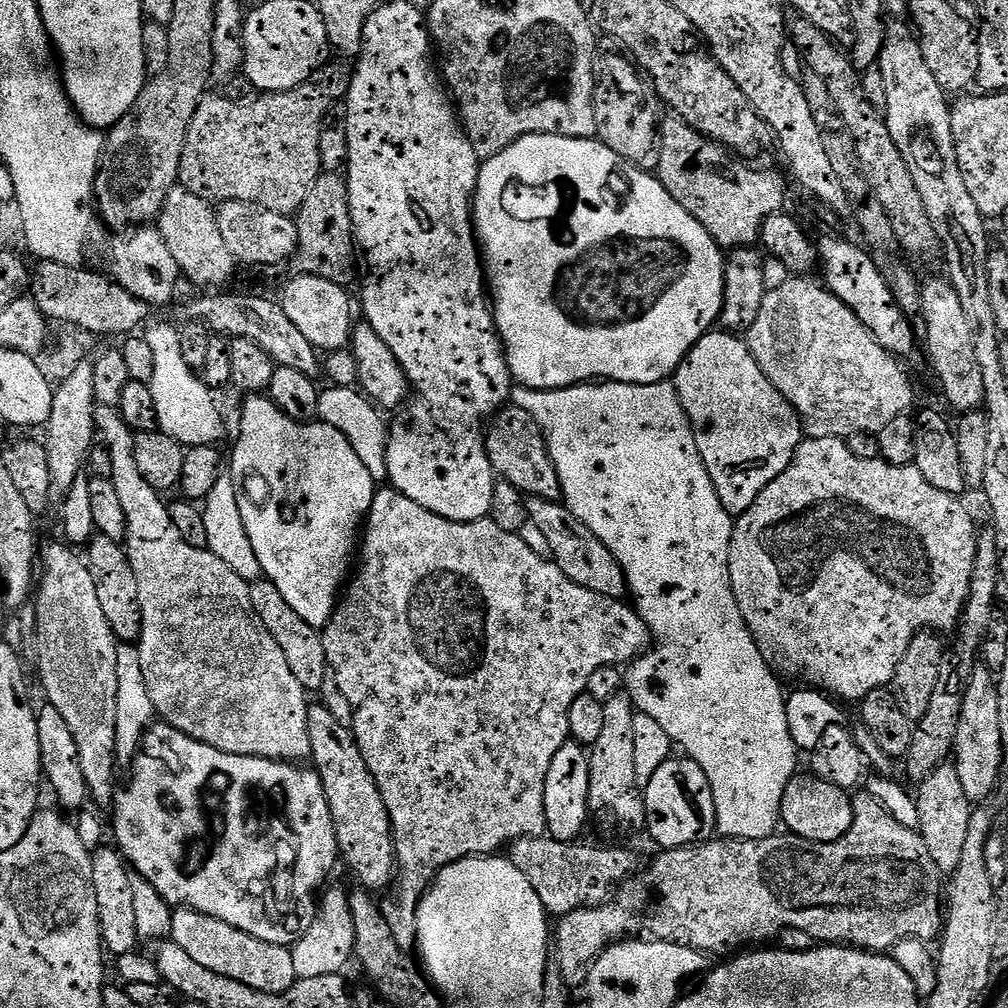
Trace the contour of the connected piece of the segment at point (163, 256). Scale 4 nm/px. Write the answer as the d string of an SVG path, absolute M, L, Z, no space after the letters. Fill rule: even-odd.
M140 226L127 234L116 234L108 244L108 268L113 280L130 294L134 294L145 303L168 304L176 292L176 283L181 283L182 273L170 246L162 238L159 227Z

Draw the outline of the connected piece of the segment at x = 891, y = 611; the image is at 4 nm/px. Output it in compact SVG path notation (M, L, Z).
M835 436L801 440L790 466L782 470L782 474L778 474L778 478L774 478L774 482L770 482L770 486L766 486L766 490L758 494L758 498L754 498L754 506L750 506L750 510L735 517L732 526L728 555L730 582L734 598L738 602L738 610L742 610L742 618L752 631L760 653L781 673L784 671L792 676L805 676L812 683L809 685L841 701L859 702L866 694L889 687L903 655L916 635L925 630L937 634L951 633L960 623L960 615L964 613L970 594L978 535L978 527L976 528L975 522L972 521L971 514L964 509L964 502L961 497L951 496L946 494L946 490L937 490L930 486L930 482L926 482L926 478L922 478L922 474L911 464L894 466L882 459L858 458L850 450L847 439Z

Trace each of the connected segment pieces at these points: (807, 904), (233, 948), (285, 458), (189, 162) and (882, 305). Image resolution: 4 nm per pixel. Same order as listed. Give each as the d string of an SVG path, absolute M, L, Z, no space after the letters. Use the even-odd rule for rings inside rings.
M857 791L852 796L852 804L854 810L853 826L851 826L844 837L838 838L837 841L824 843L822 841L808 841L804 837L791 834L783 834L784 836L773 834L761 840L753 838L742 840L713 838L691 848L669 848L661 851L659 853L661 856L649 866L648 872L641 871L635 878L625 880L623 884L619 885L618 891L609 899L607 904L599 904L596 908L583 908L559 917L558 936L556 932L558 956L560 958L558 969L564 976L568 987L572 990L577 990L577 988L583 989L587 985L588 975L594 966L594 962L607 950L610 944L639 936L644 938L651 937L652 940L666 940L670 944L683 944L705 954L711 954L713 957L715 957L714 955L724 956L720 958L731 957L749 946L767 945L764 944L767 940L775 941L786 928L802 930L806 934L813 936L818 942L823 942L828 946L851 946L877 954L887 953L895 948L898 942L903 940L932 942L932 939L934 939L933 941L935 941L942 932L942 904L940 908L940 890L942 894L940 880L942 880L942 873L938 870L938 866L934 864L934 858L930 858L930 850L926 850L926 842L922 842L917 829L902 826L902 822L895 820L886 811L886 806L882 806L882 802L875 800L868 791Z
M177 908L173 911L173 939L182 946L194 962L214 970L214 974L226 974L250 990L262 990L270 994L283 994L290 991L297 982L293 949L283 944L262 942L218 918L196 912L192 908Z
M252 394L245 400L248 401L245 402L244 409L240 412L240 437L236 440L236 460L240 463L241 470L244 471L245 497L243 496L243 499L246 504L246 499L248 499L248 504L252 507L248 508L247 504L247 507L243 509L244 525L250 534L250 540L260 562L263 575L271 580L272 585L282 594L282 598L286 598L286 602L290 602L290 610L297 611L298 618L302 618L311 628L317 630L327 629L328 625L332 623L332 617L336 614L336 606L341 599L342 589L349 579L350 569L354 564L354 553L358 548L358 537L361 535L362 525L365 523L378 491L377 477L365 466L362 458L354 450L354 446L350 446L348 439L338 430L334 430L334 426L323 422L295 420L292 416L287 416L272 399L264 394Z
M340 62L344 64L328 64L325 63L319 70L316 72L316 75L312 77L311 80L308 80L304 84L300 84L296 88L291 88L288 92L265 92L263 94L252 94L256 96L244 96L241 100L235 100L232 96L212 96L213 94L205 95L204 100L198 106L198 110L194 114L194 122L190 126L188 131L188 144L184 148L184 162L182 165L182 184L183 187L187 188L189 192L198 194L198 198L209 202L215 202L217 205L228 204L231 200L237 200L238 202L246 202L247 204L255 204L257 208L266 211L266 212L283 212L285 214L296 214L299 213L300 208L306 202L306 198L312 193L312 187L315 186L316 180L319 176L322 175L322 169L320 166L320 139L322 138L322 130L324 129L326 121L329 119L330 113L333 108L337 107L347 97L350 86L352 85L352 74L354 71L353 65L348 62Z
M828 236L824 241L822 239L819 241L818 260L822 265L822 272L824 268L823 283L839 300L846 302L846 306L850 306L850 310L854 310L854 314L858 314L862 326L866 326L866 330L870 330L870 334L874 334L876 341L886 351L897 358L905 358L904 356L910 355L918 347L916 335L912 333L911 319L905 316L904 311L898 306L886 278L878 270L878 266L874 266L874 262L868 256L867 251L859 243L856 244L851 244L848 240L839 240L836 236Z

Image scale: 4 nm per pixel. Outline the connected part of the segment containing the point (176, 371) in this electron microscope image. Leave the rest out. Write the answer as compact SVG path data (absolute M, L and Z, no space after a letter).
M168 324L147 333L146 339L150 342L156 359L156 374L150 387L159 412L159 431L185 446L219 445L219 440L224 436L224 420L212 397L213 389L187 364L184 357L185 341L182 338L180 341L179 334Z

